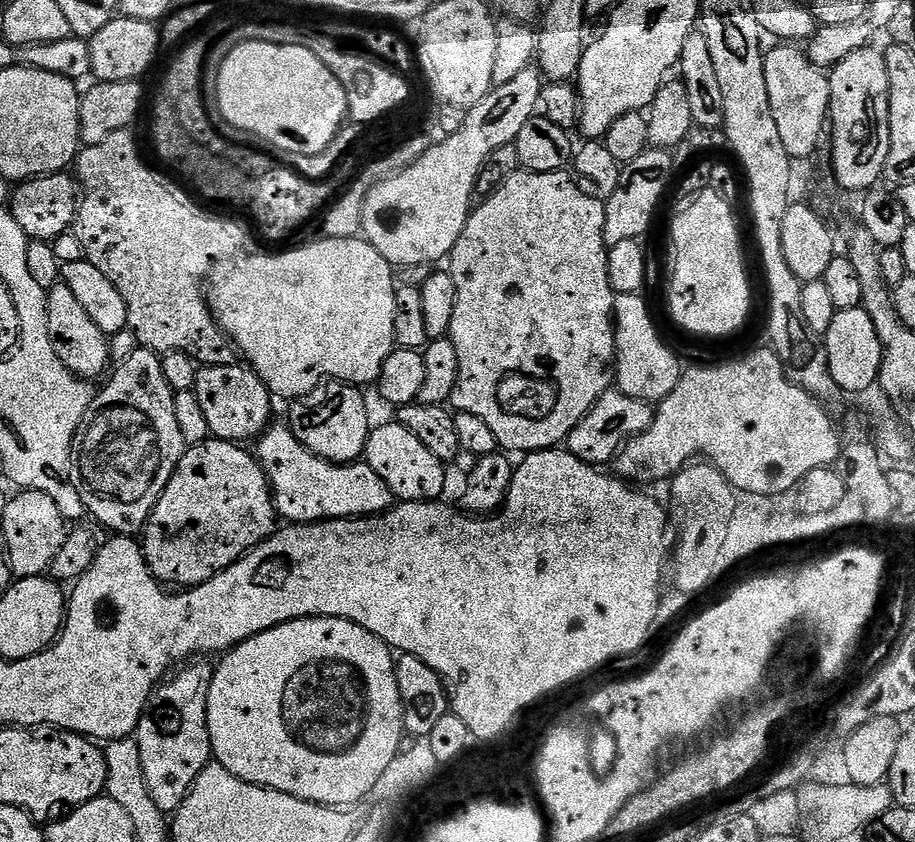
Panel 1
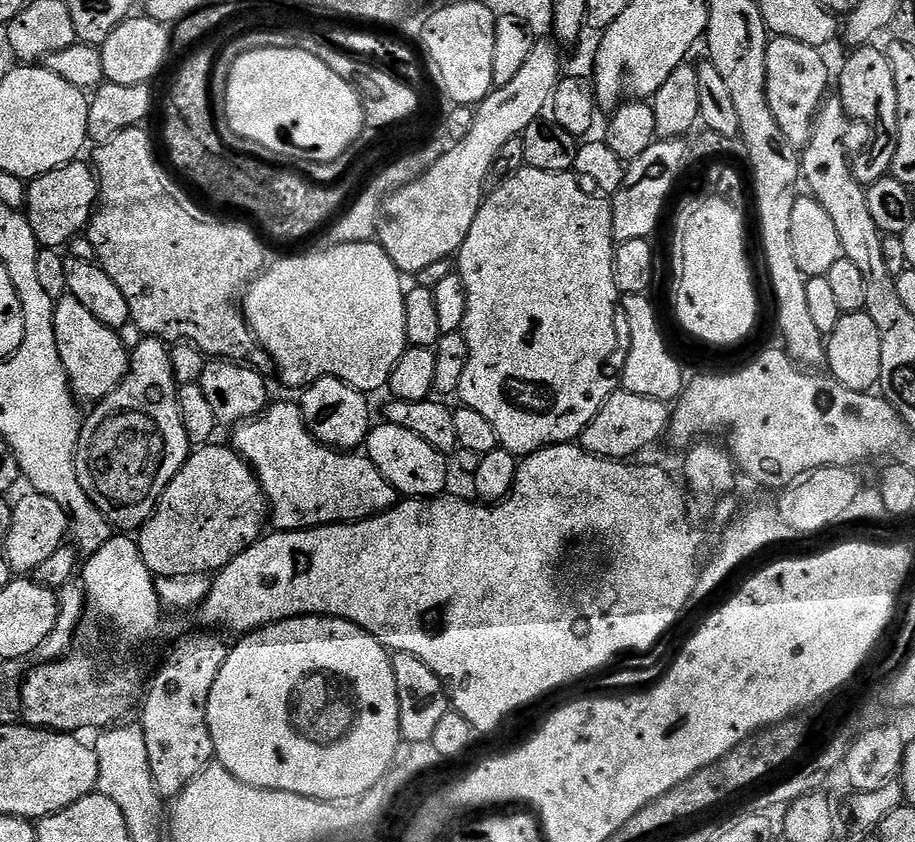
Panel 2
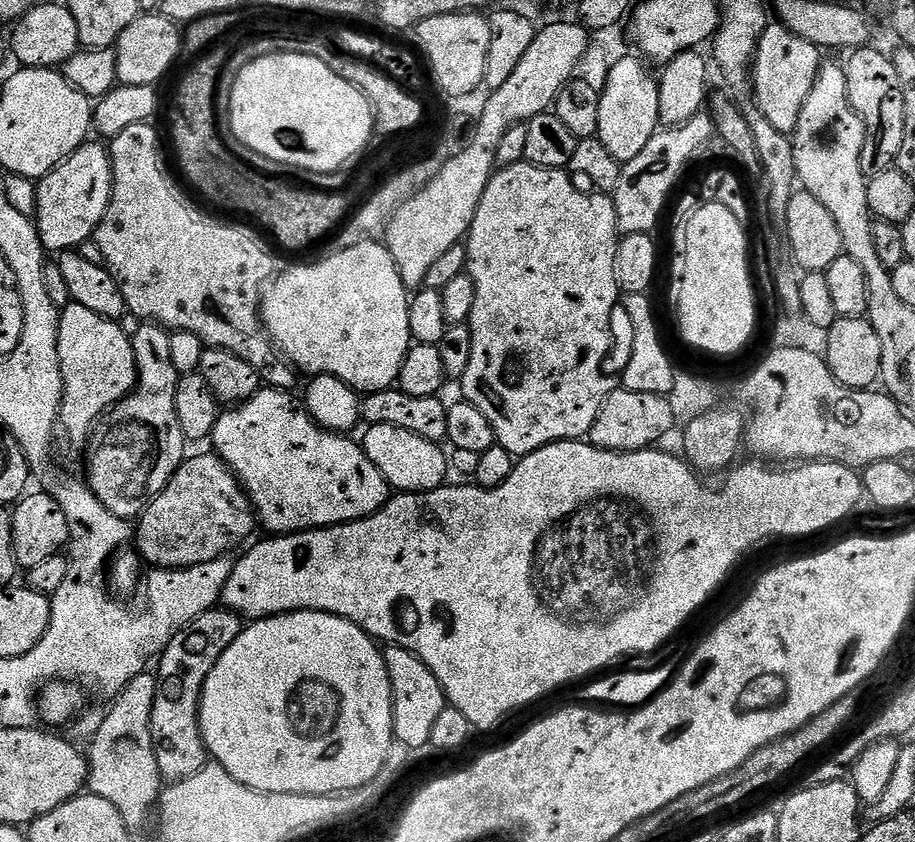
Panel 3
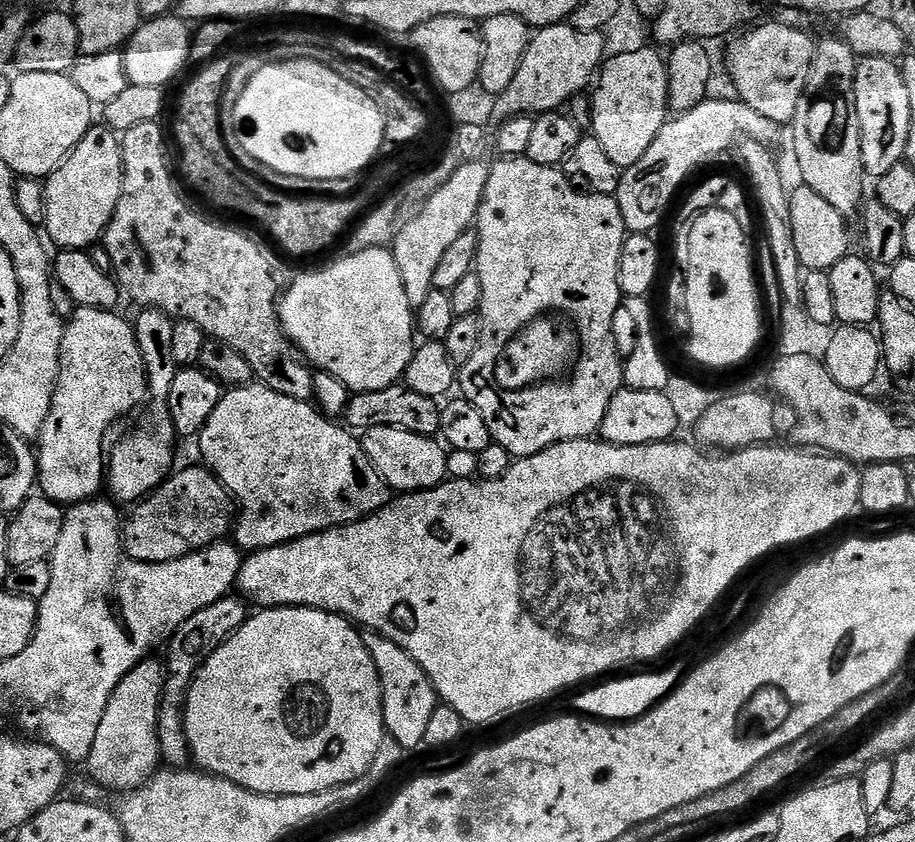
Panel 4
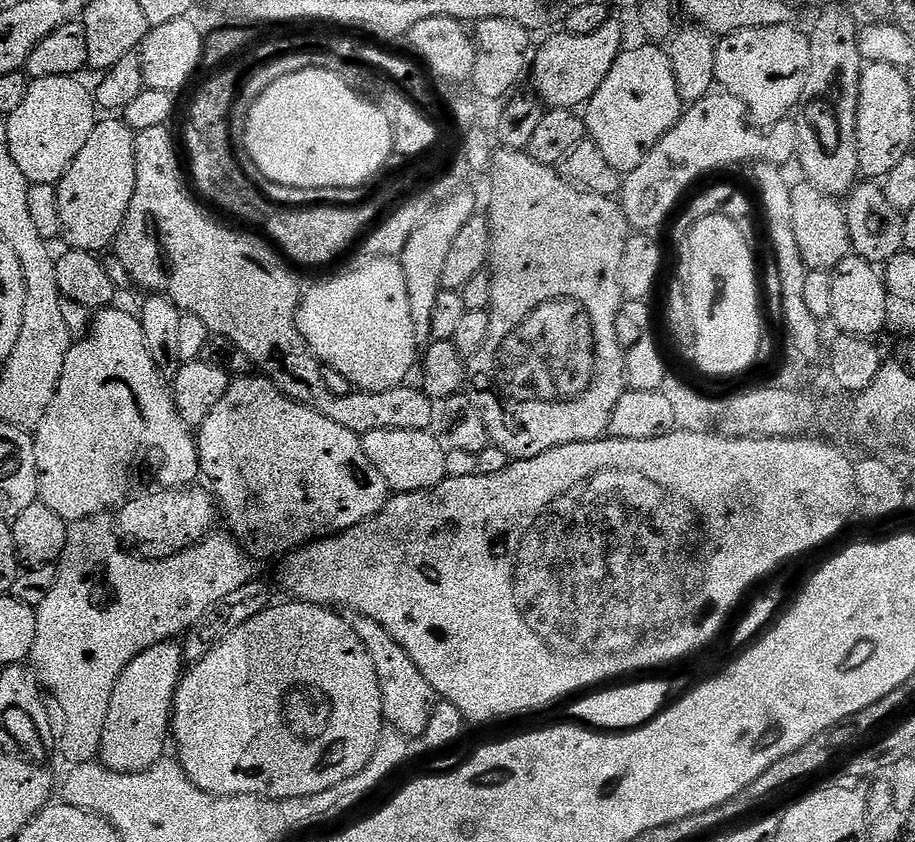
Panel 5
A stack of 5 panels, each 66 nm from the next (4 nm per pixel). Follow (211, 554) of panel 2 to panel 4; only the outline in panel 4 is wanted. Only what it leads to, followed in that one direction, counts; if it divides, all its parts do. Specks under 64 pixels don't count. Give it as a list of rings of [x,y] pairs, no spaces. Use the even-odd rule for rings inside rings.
[[[207,467],[184,468],[173,471],[168,479],[144,497],[127,513],[122,524],[122,539],[127,559],[140,560],[143,564],[165,564],[171,560],[181,560],[192,552],[200,552],[210,545],[223,541],[224,536],[234,528],[234,501],[224,488],[224,483]]]

